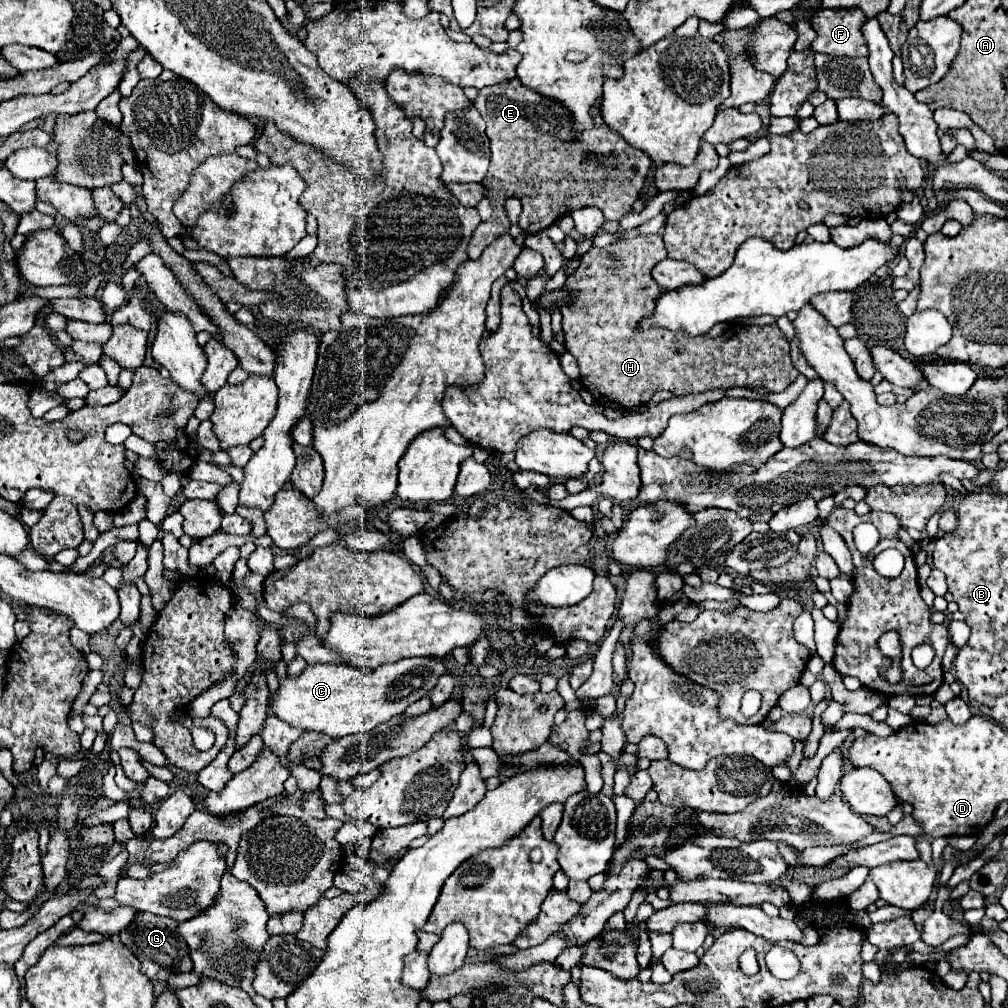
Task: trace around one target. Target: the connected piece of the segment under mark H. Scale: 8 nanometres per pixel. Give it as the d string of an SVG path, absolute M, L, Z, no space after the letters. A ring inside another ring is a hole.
M635 229L623 231L623 239L615 245L609 245L615 257L621 257L623 265L611 265L607 257L607 247L603 249L589 249L581 257L581 265L569 275L567 287L575 289L573 305L560 307L563 313L563 331L565 333L565 347L577 359L581 369L583 387L595 397L601 407L609 409L635 409L647 403L653 393L667 389L673 395L689 395L689 393L703 393L709 389L729 389L729 387L765 387L769 391L781 393L789 383L793 383L799 375L795 369L791 355L789 355L789 339L785 333L773 325L731 325L723 335L711 339L707 335L687 337L683 333L635 333L631 337L631 329L635 329L635 321L651 313L651 297L659 293L655 281L647 275L655 267L655 263L667 257L663 239L659 235L637 235ZM625 271L637 271L637 275L627 275Z

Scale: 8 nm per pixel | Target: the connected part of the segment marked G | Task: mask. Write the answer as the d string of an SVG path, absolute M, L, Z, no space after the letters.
M145 911L137 913L137 919L133 925L129 925L121 935L121 943L127 945L141 961L141 971L153 981L153 983L167 983L171 975L193 971L193 959L189 955L189 947L185 939L177 933L177 923L169 917L151 915Z

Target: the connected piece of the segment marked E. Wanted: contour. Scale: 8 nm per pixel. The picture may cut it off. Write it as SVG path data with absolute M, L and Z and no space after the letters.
M517 79L485 87L481 91L481 101L479 95L475 99L475 109L483 115L487 123L487 137L491 141L491 165L483 185L487 187L487 197L493 205L493 217L483 221L471 235L467 247L469 259L477 259L495 237L511 229L511 221L505 211L505 201L509 197L521 201L523 213L519 215L519 229L531 235L551 227L563 215L587 205L599 207L605 219L617 221L637 201L653 161L603 125L597 107L595 121L599 121L599 125L595 125L591 133L583 133L583 149L591 149L595 153L617 153L619 165L615 173L607 173L603 167L595 165L595 161L583 161L583 149L579 149L579 145L567 145L567 137L571 137L567 113L563 113L555 101L547 101L547 97L539 97L537 93L523 89Z

